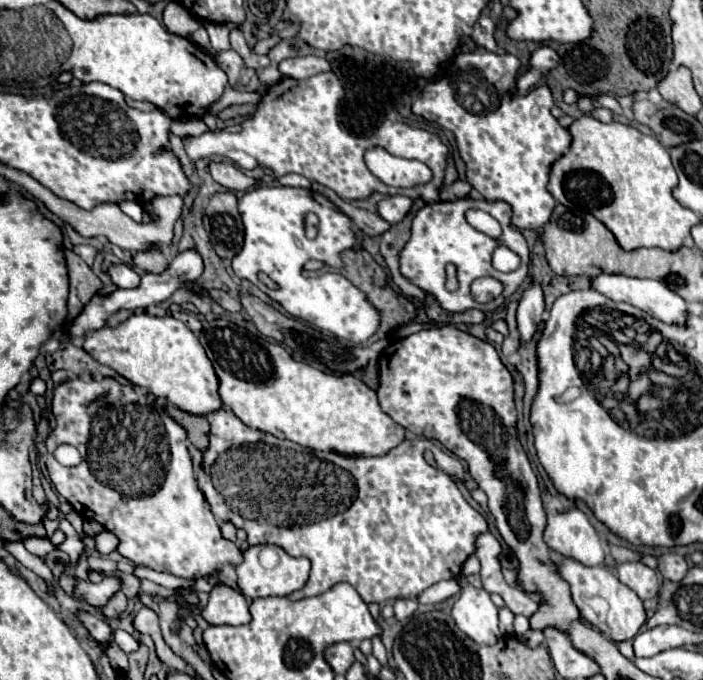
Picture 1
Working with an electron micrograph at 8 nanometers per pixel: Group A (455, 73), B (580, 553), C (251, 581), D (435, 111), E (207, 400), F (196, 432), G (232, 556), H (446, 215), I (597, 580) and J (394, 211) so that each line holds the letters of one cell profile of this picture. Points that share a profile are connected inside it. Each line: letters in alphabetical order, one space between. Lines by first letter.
A D
B
C
E
F
G
H
I
J

